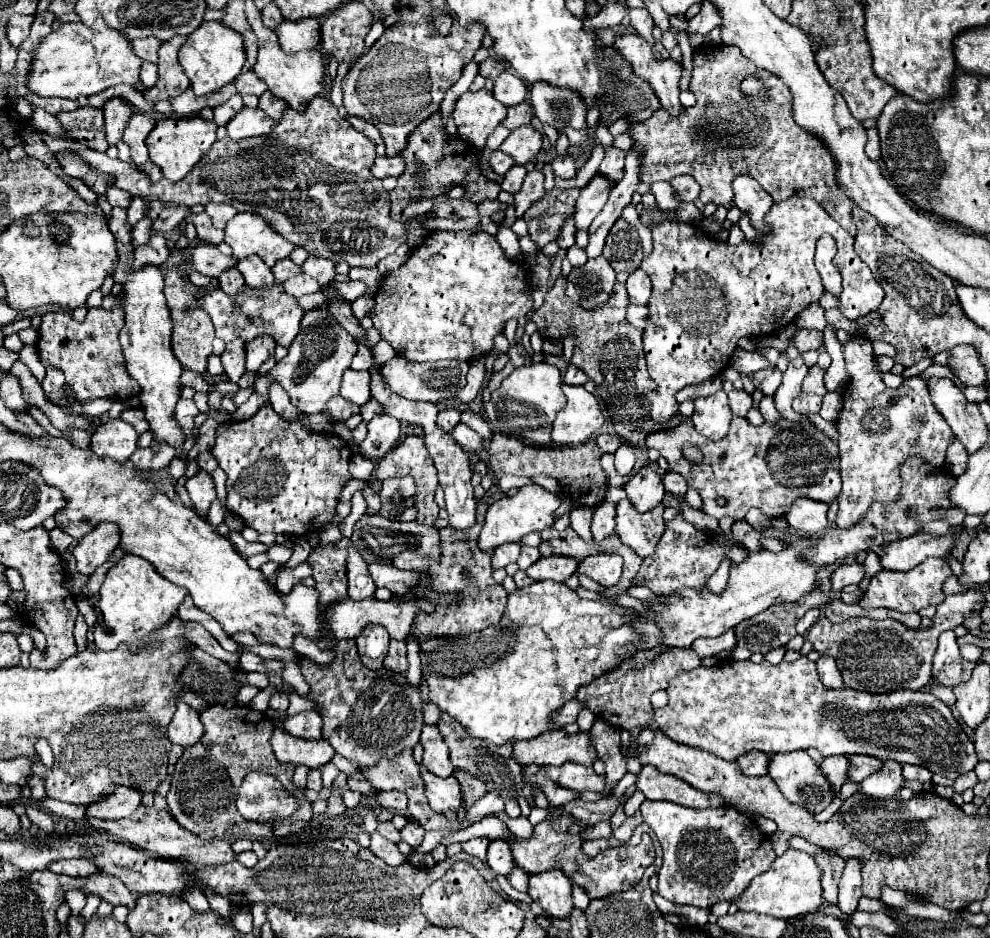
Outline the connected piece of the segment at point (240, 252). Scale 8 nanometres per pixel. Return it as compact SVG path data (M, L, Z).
M236 213L226 225L224 241L232 247L236 259L248 255L258 255L268 267L274 267L276 261L288 257L294 251L294 243L286 241L282 235L272 231L258 213Z

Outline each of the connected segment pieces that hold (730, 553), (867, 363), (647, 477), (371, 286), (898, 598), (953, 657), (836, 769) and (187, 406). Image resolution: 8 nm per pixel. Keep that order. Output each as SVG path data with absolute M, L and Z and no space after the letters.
M682 512L671 522L666 523L666 529L650 557L642 561L642 567L634 579L634 585L644 585L654 593L676 593L682 587L702 589L708 577L718 569L724 559L730 563L744 561L748 557L748 549L740 545L722 545L716 537L708 537L708 533L698 531L694 525L684 520Z
M852 337L844 345L844 359L850 373L850 383L844 391L844 407L838 415L836 427L840 431L840 477L842 491L838 495L838 527L852 527L866 515L866 509L874 501L890 503L898 499L902 487L900 469L908 457L922 457L926 463L942 467L944 453L954 441L954 433L944 417L928 401L928 391L918 397L918 405L912 401L912 381L924 381L910 377L898 389L888 389L880 379L876 355L872 343L864 337Z
M644 465L624 487L628 493L628 499L634 503L634 507L644 513L654 509L666 495L666 491L662 489L662 479L660 475L650 467Z
M376 267L374 269L350 269L348 277L352 281L364 283L368 287L368 293L372 293L372 295L378 291L378 285L382 281L382 275L380 275L380 271Z
M926 559L906 573L880 571L872 577L866 593L862 595L862 603L864 603L864 607L886 607L886 609L894 609L900 613L920 611L928 605L934 605L938 599L944 597L940 587L942 587L944 579L950 575L952 575L952 571L950 571L946 559Z
M944 631L934 655L934 679L946 687L956 687L970 679L974 663L962 659L954 631Z
M846 755L824 757L824 759L818 763L818 767L820 767L820 771L824 773L824 777L830 781L830 789L834 789L834 797L838 799L842 785L844 785L844 783L850 783L850 777L848 777L850 763L848 763Z
M180 397L174 409L174 421L178 423L178 427L182 429L182 433L186 433L186 439L194 439L194 417L198 415L198 407L194 405L192 399L184 399Z

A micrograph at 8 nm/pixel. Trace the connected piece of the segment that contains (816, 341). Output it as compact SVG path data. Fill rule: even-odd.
M800 329L792 343L800 349L800 351L810 351L810 349L820 349L822 347L822 331L808 331L808 329Z

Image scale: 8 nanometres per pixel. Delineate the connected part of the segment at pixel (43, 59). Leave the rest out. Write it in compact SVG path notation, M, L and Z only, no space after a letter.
M96 21L92 27L78 23L60 23L56 31L46 35L40 47L32 53L28 89L40 97L64 97L78 99L80 95L96 95L118 83L136 87L140 83L142 59L134 53L126 33L110 29L104 21Z

